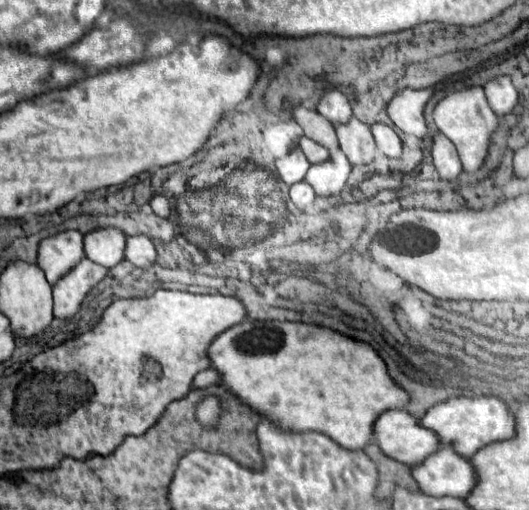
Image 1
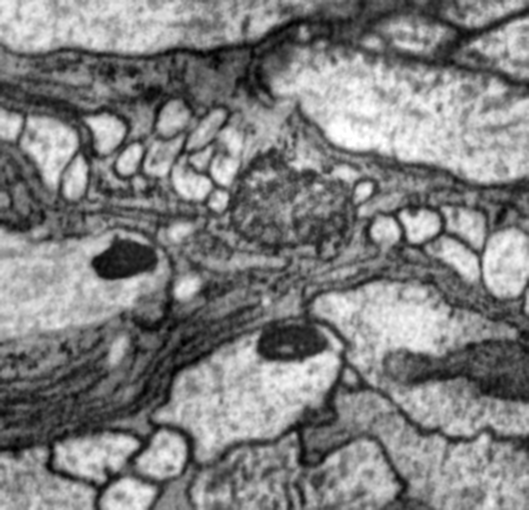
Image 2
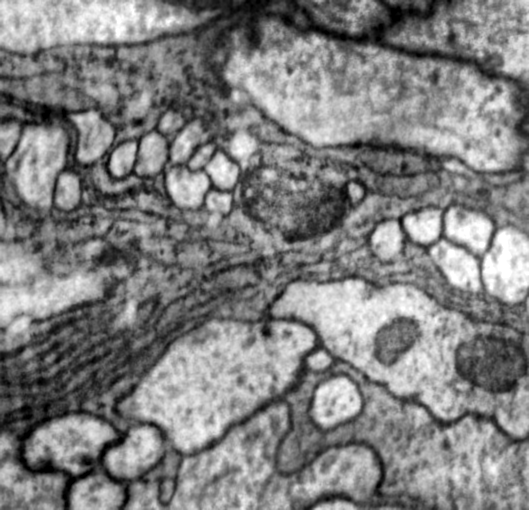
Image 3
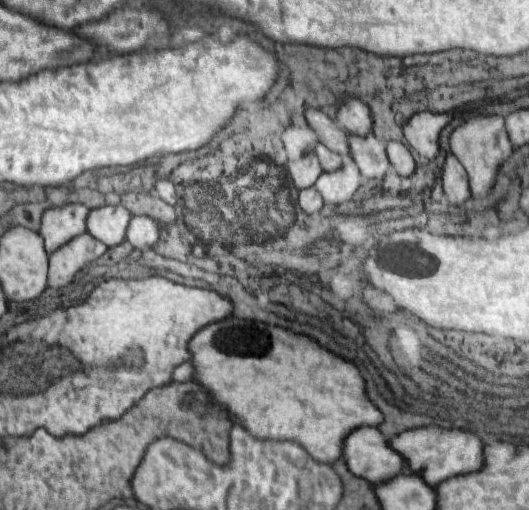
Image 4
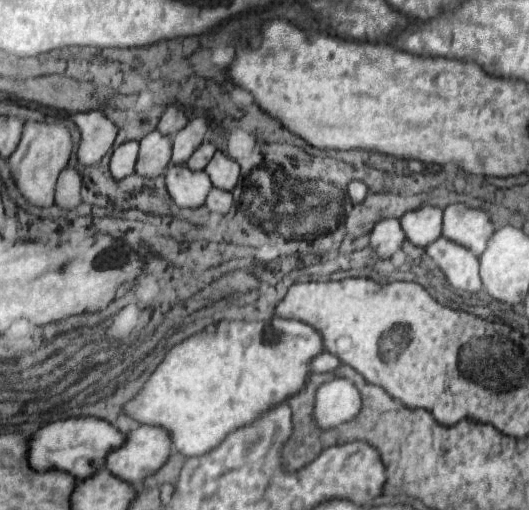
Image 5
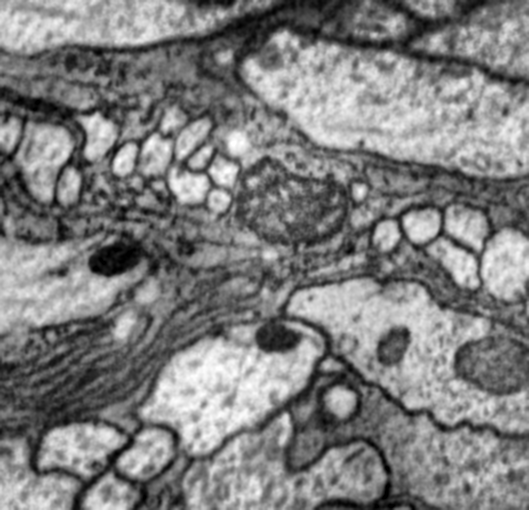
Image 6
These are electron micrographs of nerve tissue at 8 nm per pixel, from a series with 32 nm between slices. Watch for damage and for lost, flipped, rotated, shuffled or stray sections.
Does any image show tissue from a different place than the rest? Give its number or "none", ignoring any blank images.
none

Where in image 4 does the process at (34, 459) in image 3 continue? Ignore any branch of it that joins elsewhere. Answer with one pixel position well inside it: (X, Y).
(438, 453)

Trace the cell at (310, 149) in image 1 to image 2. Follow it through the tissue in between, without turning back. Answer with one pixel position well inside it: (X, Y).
(199, 160)

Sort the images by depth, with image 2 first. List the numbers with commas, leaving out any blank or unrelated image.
2, 4, 1, 6, 5, 3

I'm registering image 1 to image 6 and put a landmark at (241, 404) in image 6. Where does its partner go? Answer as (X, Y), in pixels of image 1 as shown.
(308, 399)

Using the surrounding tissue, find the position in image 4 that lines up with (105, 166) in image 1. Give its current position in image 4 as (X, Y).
(119, 144)

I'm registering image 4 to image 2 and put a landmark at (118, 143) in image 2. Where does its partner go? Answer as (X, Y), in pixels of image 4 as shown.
(410, 143)

